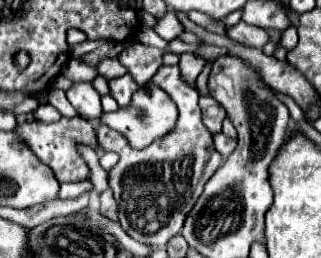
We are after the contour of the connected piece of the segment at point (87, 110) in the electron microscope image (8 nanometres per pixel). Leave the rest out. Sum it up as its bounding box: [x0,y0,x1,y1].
[67,83,103,121]

